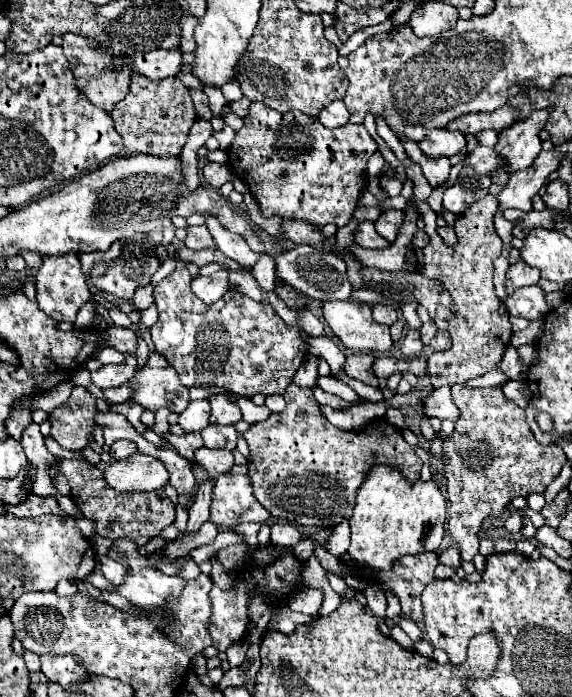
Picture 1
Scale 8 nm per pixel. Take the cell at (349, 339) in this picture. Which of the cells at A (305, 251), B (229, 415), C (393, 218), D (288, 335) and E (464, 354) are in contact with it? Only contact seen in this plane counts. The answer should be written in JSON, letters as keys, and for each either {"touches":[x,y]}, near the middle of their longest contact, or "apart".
{"A":{"touches":[336,300]},"B":"apart","C":"apart","D":"apart","E":"apart"}

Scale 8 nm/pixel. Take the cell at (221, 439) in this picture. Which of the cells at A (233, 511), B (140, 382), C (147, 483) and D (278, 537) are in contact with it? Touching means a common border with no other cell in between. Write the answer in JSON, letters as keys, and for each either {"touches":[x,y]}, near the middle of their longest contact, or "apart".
{"A":"apart","B":"apart","C":"apart","D":"apart"}

